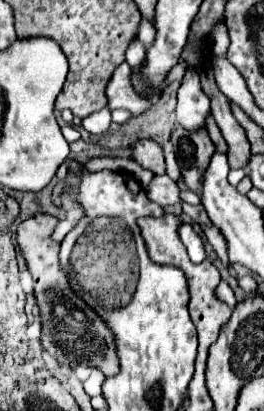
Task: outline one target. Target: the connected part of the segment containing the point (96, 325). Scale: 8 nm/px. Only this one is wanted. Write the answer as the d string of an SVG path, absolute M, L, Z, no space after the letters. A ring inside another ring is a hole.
M38 214L24 220L16 230L16 244L24 258L24 264L34 280L34 294L38 300L38 308L42 314L42 346L54 356L60 364L86 364L100 368L106 376L114 376L118 372L118 356L114 352L114 338L110 330L100 320L100 316L72 290L68 288L68 276L58 266L58 250L60 244L50 238L58 220L48 214ZM52 306L52 314L50 314Z

